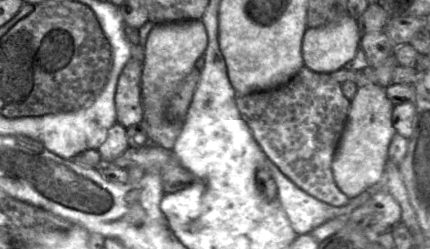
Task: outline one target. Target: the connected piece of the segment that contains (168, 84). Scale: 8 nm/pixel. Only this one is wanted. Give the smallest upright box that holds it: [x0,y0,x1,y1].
[141,19,207,110]

